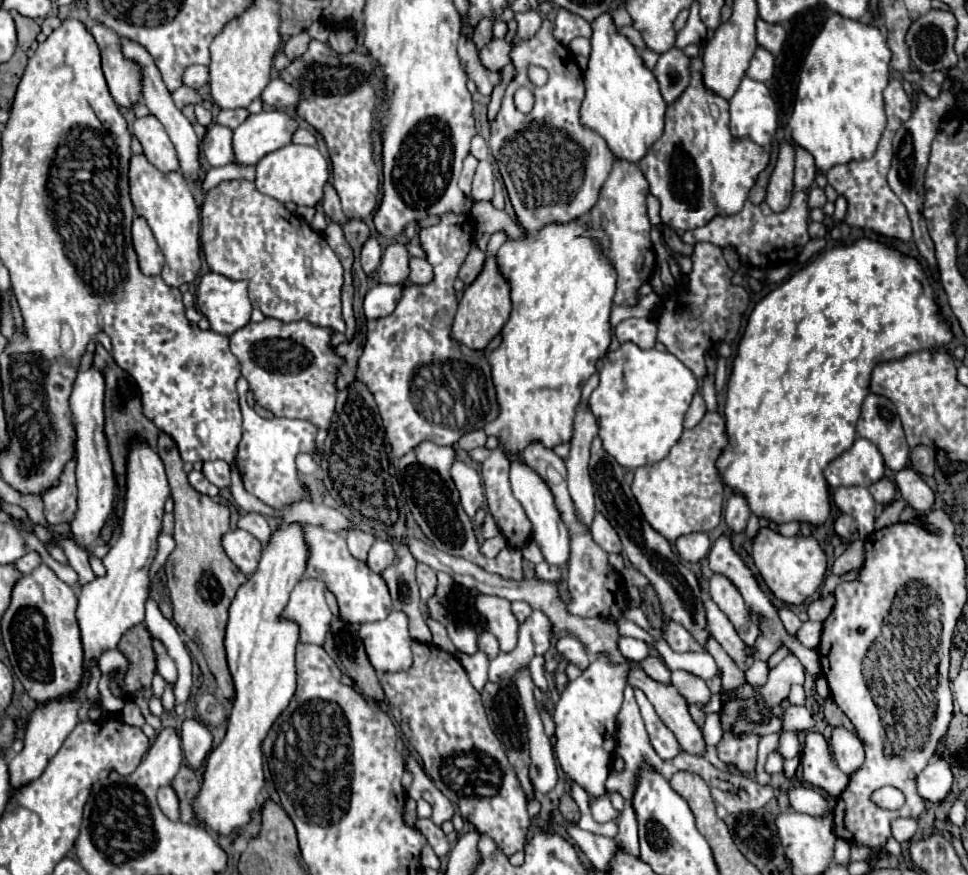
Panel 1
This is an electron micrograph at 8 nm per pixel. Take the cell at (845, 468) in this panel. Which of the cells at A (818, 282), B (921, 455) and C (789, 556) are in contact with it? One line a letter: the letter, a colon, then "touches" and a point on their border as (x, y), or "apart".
A: touches (832, 460)
B: apart
C: apart

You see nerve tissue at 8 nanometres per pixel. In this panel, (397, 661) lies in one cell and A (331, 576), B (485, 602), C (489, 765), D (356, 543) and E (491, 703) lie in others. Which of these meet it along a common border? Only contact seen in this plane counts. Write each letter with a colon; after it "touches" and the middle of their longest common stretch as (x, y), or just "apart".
A: touches (375, 620)
B: apart
C: touches (404, 669)
D: apart
E: apart

